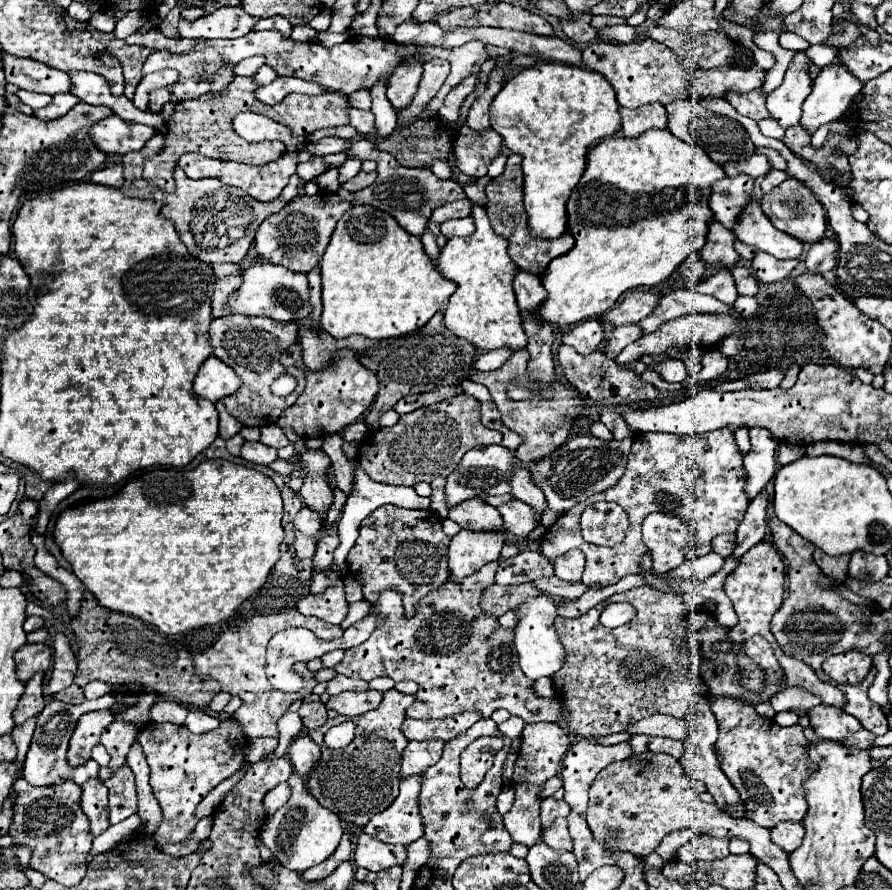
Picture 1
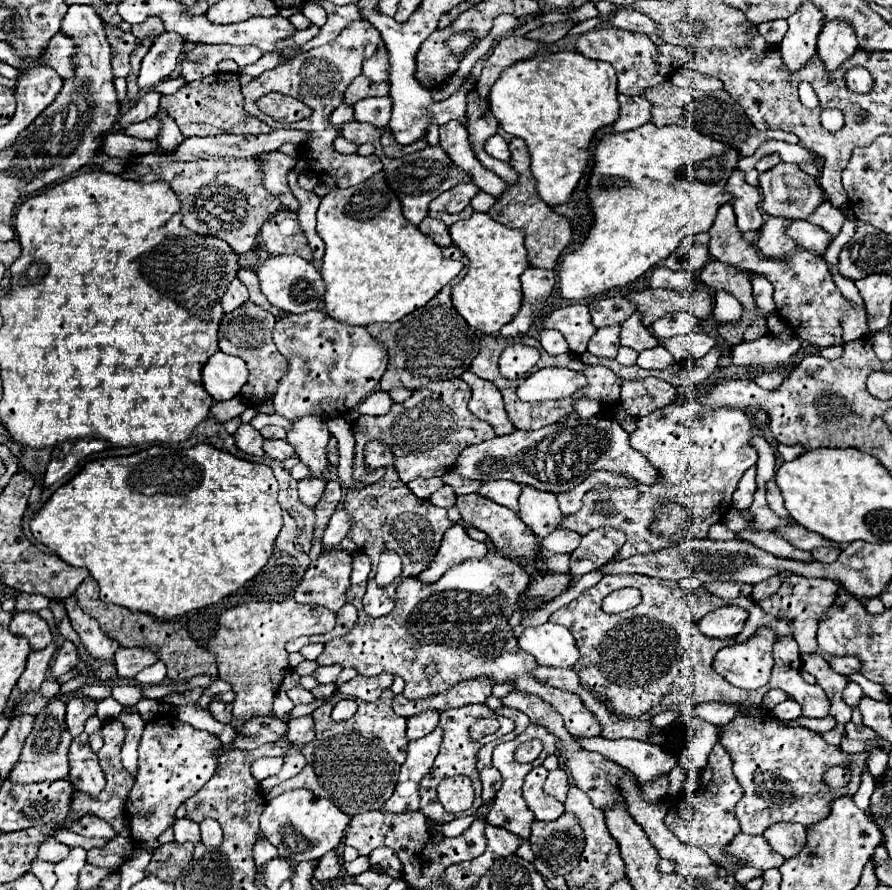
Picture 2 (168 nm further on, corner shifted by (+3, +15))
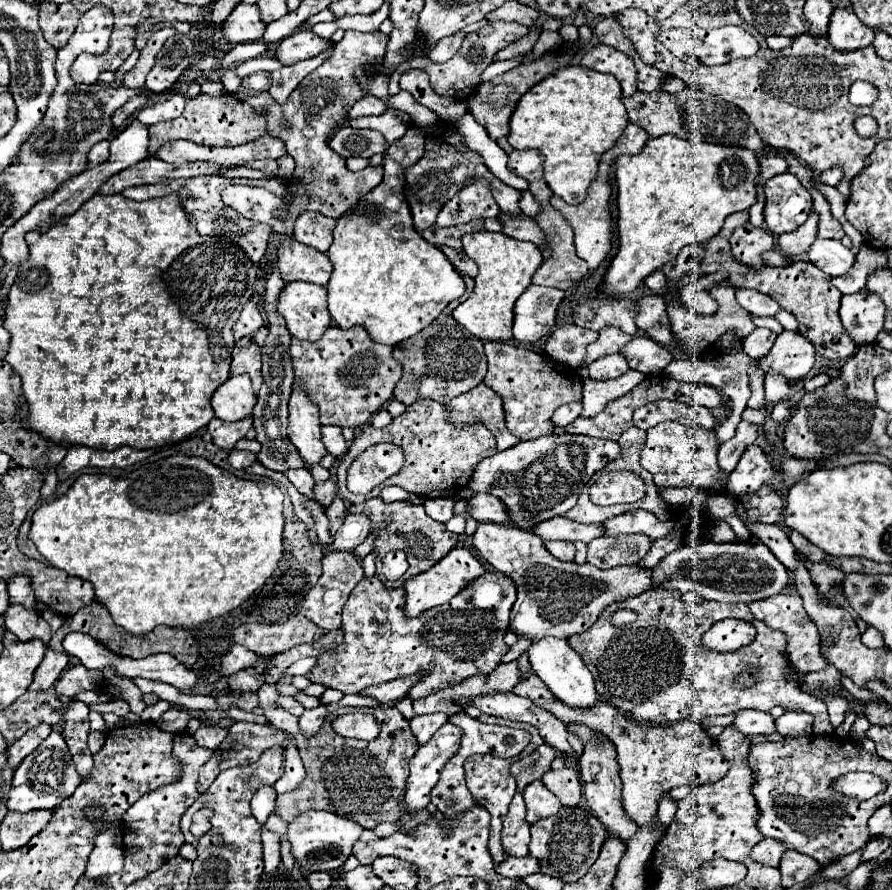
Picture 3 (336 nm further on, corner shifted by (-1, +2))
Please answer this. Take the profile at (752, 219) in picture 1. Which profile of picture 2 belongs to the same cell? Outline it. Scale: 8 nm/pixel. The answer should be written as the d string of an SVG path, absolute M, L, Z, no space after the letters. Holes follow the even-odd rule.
M791 220L785 228L787 236L795 240L801 248L815 250L817 254L825 254L825 248L829 246L829 234L821 228L809 224L807 220Z

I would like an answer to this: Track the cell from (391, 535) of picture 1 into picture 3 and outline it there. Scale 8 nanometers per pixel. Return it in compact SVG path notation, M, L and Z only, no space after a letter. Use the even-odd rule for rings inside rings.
M381 497L375 499L367 499L359 505L351 505L349 513L363 513L367 517L371 517L373 521L373 529L379 531L379 537L375 541L375 553L377 553L377 577L387 585L387 587L401 587L403 581L407 579L397 579L397 581L387 581L381 573L381 559L389 553L389 551L405 551L407 561L409 561L409 569L403 577L415 577L427 569L431 569L437 561L441 561L455 545L457 545L457 535L449 533L445 529L443 523L431 519L421 505L409 505L405 501L395 501L395 503L383 503Z

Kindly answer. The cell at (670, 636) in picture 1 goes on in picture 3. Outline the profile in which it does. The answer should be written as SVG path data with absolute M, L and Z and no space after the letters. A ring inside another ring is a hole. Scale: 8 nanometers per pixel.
M651 589L651 591L645 591L639 597L631 597L631 599L621 601L621 603L609 605L601 613L597 623L589 631L585 631L581 635L573 635L569 639L569 645L571 645L571 649L575 649L583 657L585 665L593 673L595 687L597 687L597 693L599 693L601 701L617 707L621 713L625 713L627 717L631 717L631 719L635 719L637 723L643 723L643 725L647 725L647 723L675 723L675 721L687 719L687 717L703 719L703 717L713 717L713 715L737 713L741 709L769 711L771 707L781 705L787 711L813 713L815 715L815 723L813 723L813 733L815 735L835 733L835 727L829 723L827 705L821 703L819 699L815 699L811 693L807 693L799 685L787 683L783 679L783 673L785 673L785 667L787 667L787 661L789 661L787 651L785 651L785 647L787 647L785 635L775 631L775 629L767 629L767 625L763 625L763 621L755 621L755 617L753 617L747 603L719 605L717 601L703 601L703 603L695 605L695 603L685 603L681 599L681 593L667 591L667 589ZM619 607L635 611L637 621L629 623L629 625L615 627L611 623L611 615ZM727 617L735 617L735 619L743 619L747 623L753 623L753 627L757 629L757 635L751 641L751 645L742 647L737 651L733 651L733 653L715 653L715 651L705 647L703 635L711 625L715 625L717 621L723 621ZM743 665L751 665L757 671L757 681L751 687L743 687L737 681L739 673L743 671Z

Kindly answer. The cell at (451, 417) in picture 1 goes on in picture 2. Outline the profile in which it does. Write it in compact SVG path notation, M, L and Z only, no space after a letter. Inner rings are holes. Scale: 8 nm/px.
M461 378L429 382L427 386L413 392L413 396L393 408L383 416L359 416L353 422L355 434L355 462L353 478L360 483L375 483L380 480L385 468L367 470L365 466L365 446L371 440L381 440L395 452L397 474L401 481L408 484L415 478L441 476L451 470L459 452L471 444L481 444L495 436L491 424L473 416L467 408L471 398L471 388Z

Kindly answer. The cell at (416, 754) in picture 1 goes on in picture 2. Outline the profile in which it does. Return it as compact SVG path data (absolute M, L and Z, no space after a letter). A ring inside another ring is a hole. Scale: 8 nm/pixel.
M433 710L421 712L407 720L407 738L409 738L409 742L419 740L419 738L427 736L429 732L433 732L437 726L439 726L439 712L433 712Z

